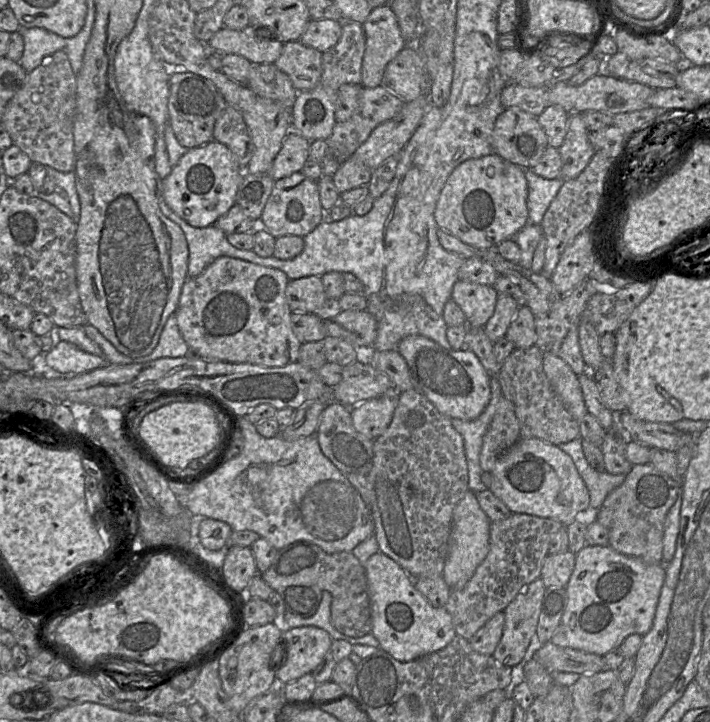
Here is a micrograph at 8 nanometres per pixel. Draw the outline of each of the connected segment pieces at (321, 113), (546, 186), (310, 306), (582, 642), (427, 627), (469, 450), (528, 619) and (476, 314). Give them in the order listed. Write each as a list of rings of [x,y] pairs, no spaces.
[[[343,22],[342,34],[335,46],[322,53],[322,75],[316,87],[298,92],[292,109],[292,129],[307,140],[327,140],[335,120],[335,103],[338,88],[343,84],[361,84],[362,61],[365,52],[365,34],[362,24]]]
[[[523,168],[528,186],[527,209],[529,221],[532,224],[540,225],[544,215],[555,198],[564,180],[560,178],[545,179],[538,176],[530,168]]]
[[[320,276],[289,280],[285,290],[292,313],[316,313],[328,299]]]
[[[585,545],[576,553],[575,567],[565,588],[568,605],[551,642],[557,646],[604,656],[619,648],[629,635],[644,636],[652,628],[665,575],[664,564],[647,563],[638,557],[621,554],[609,545]]]
[[[378,551],[368,559],[365,565],[365,569],[366,569],[366,579],[368,582],[368,592],[369,592],[370,603],[371,603],[372,634],[379,641],[380,648],[388,652],[396,660],[400,662],[409,662],[418,659],[420,657],[426,656],[428,654],[437,652],[445,648],[452,641],[452,639],[457,635],[453,625],[452,617],[447,611],[447,609],[432,606],[430,602],[416,589],[414,585],[414,579],[393,559],[388,557],[383,552]]]
[[[497,378],[490,379],[491,399],[483,413],[475,420],[467,421],[451,419],[455,430],[464,440],[464,449],[469,474],[469,488],[473,492],[481,492],[488,489],[481,480],[482,468],[480,466],[480,452],[483,438],[494,417],[498,403],[503,396],[500,381]]]
[[[541,578],[528,584],[504,610],[503,635],[493,653],[493,657],[506,667],[523,663],[536,642],[536,630],[546,586]]]
[[[458,280],[452,299],[464,312],[467,327],[484,328],[493,316],[499,293],[493,286]]]

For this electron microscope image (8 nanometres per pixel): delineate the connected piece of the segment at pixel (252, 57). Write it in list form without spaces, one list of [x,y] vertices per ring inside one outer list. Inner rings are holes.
[[[248,25],[242,30],[219,29],[206,44],[212,53],[236,54],[250,63],[273,64],[281,55],[283,43],[271,39],[271,32],[261,29],[265,38],[259,38],[257,27]]]

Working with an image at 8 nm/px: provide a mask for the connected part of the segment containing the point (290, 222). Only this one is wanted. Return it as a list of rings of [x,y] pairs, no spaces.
[[[299,171],[275,181],[259,219],[259,226],[275,238],[288,235],[304,237],[325,220],[325,215],[320,203],[318,181],[307,178]]]

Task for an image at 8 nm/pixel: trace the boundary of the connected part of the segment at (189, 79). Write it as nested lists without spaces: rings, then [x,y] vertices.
[[[171,69],[169,82],[168,118],[178,143],[192,149],[215,141],[215,122],[228,105],[217,87],[210,80],[185,69]]]

